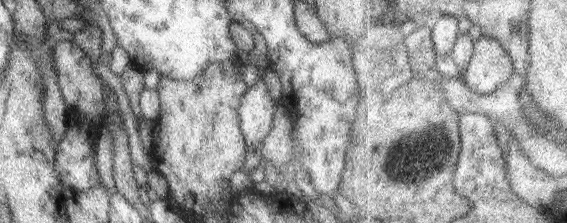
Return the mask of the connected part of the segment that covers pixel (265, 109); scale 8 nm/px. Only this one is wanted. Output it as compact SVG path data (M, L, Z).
M262 78L244 93L238 114L240 130L248 148L260 148L272 128L277 105L278 101L272 98Z

